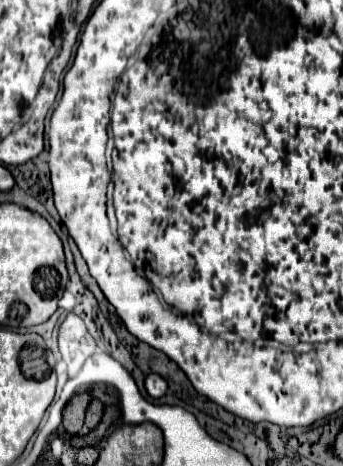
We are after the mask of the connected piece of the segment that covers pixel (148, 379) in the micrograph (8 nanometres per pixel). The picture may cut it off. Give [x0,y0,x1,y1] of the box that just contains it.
[145,374,167,398]

